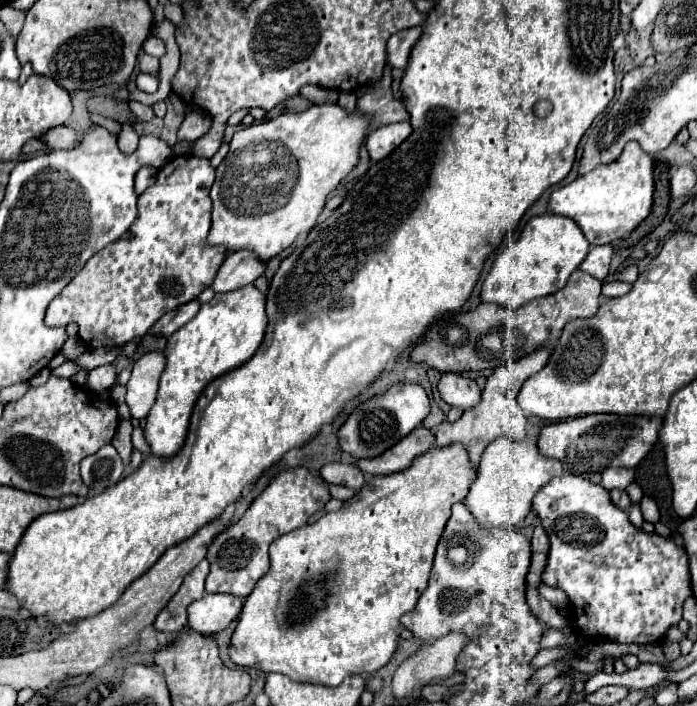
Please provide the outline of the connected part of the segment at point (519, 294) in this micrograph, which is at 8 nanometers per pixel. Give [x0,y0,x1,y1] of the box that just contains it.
[482,215,590,309]

